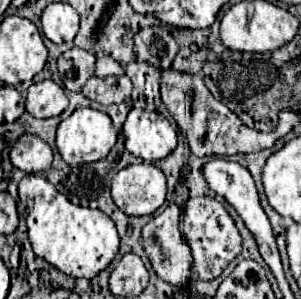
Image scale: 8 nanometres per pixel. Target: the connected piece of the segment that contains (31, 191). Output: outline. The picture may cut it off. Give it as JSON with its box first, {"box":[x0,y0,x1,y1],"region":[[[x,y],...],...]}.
{"box":[19,175,119,277],"region":[[[27,175],[19,181],[19,199],[27,211],[29,241],[37,257],[51,263],[69,277],[97,277],[113,261],[119,249],[119,235],[115,223],[97,209],[77,207],[61,195],[45,177]]]}

